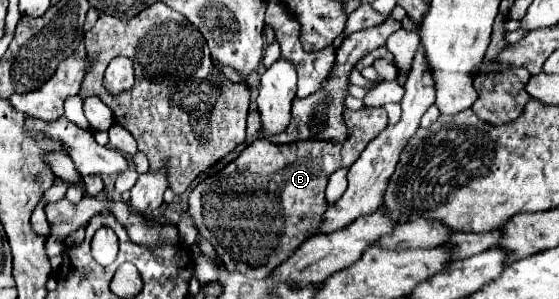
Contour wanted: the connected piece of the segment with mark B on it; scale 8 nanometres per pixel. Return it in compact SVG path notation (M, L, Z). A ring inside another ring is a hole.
M365 107L361 111L345 109L343 119L349 129L349 137L343 143L307 139L275 145L267 139L255 139L237 159L213 175L213 183L205 179L191 189L189 211L199 233L223 257L227 269L241 271L247 277L265 277L323 225L323 215L327 211L325 187L329 177L341 167L351 167L365 145L387 127L387 113L383 107ZM273 219L281 219L283 223L281 233L275 235L275 249Z

